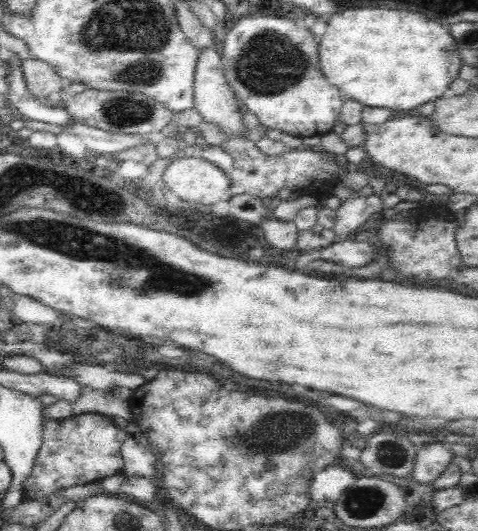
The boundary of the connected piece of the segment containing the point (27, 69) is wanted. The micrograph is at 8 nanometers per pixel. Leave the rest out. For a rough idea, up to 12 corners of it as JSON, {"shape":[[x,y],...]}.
{"shape":[[22,61],[27,88],[44,102],[63,89],[63,80],[48,63]]}

